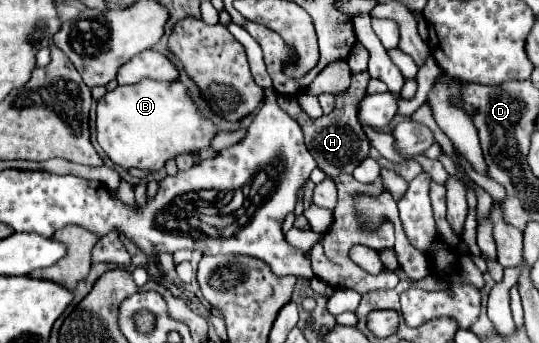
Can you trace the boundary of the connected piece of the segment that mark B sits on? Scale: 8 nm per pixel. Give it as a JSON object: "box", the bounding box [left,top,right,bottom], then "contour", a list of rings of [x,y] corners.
{"box":[97,80,219,172],"contour":[[[141,80],[135,86],[117,86],[113,92],[107,92],[101,102],[97,102],[97,142],[103,152],[113,160],[113,164],[131,170],[149,170],[157,172],[165,166],[167,160],[177,158],[181,154],[195,154],[211,144],[217,136],[219,128],[215,122],[205,118],[195,102],[189,96],[189,90],[179,82],[157,82],[157,80]]]}

